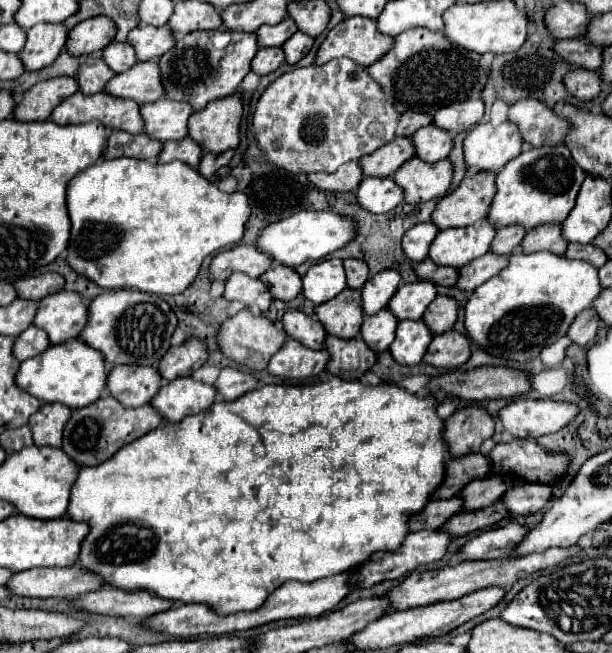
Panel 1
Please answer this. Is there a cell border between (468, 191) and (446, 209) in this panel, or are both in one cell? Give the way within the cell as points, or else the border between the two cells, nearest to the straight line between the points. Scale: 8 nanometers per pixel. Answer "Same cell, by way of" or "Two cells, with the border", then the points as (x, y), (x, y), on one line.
Same cell, by way of (453, 200)

